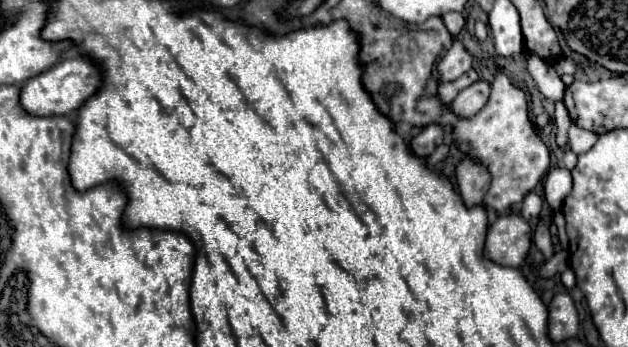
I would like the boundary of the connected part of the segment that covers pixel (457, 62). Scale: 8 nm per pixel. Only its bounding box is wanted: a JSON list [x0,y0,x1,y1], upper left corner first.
[437,39,473,81]

